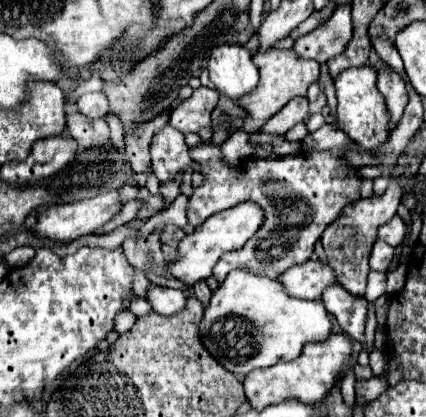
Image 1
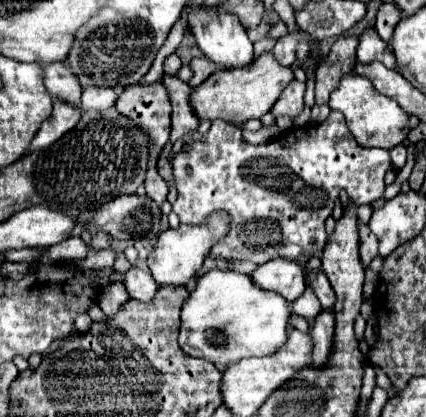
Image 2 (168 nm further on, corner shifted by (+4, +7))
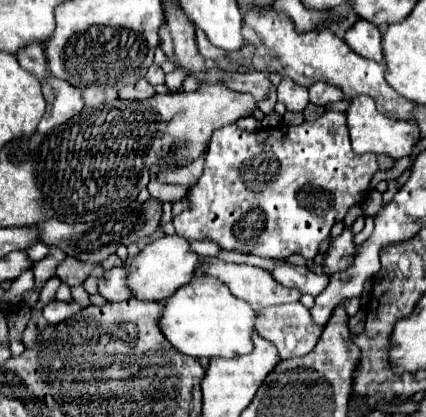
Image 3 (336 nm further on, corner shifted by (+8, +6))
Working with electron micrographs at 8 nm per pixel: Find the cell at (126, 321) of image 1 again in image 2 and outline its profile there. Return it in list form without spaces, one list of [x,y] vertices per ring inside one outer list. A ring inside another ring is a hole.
[[[114,282],[114,284],[100,288],[98,296],[96,296],[96,304],[102,308],[102,312],[106,316],[116,314],[126,300],[128,300],[128,292],[120,282]]]

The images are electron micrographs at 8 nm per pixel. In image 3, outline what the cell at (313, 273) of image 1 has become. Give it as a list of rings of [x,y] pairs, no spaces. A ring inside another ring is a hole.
[[[222,261],[202,263],[200,267],[206,275],[224,281],[230,287],[232,295],[248,301],[256,311],[270,305],[282,305],[300,299],[300,293],[296,289],[288,289],[276,283],[272,273],[268,273],[262,267],[222,263]]]

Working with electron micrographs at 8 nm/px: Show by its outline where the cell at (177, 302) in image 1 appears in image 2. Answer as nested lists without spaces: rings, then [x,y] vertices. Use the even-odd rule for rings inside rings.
[[[130,268],[128,272],[124,272],[124,286],[128,290],[128,296],[132,300],[140,300],[140,302],[148,302],[152,300],[152,294],[158,292],[158,286],[152,282],[150,272],[140,270],[140,268]]]

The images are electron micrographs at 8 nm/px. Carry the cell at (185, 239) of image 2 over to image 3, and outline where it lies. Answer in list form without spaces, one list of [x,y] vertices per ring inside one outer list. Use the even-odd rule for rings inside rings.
[[[176,233],[164,235],[148,243],[132,261],[132,265],[128,267],[128,287],[138,299],[166,301],[172,293],[176,293],[176,289],[180,289],[192,279],[196,265],[198,265],[198,257],[192,253],[188,239]]]

